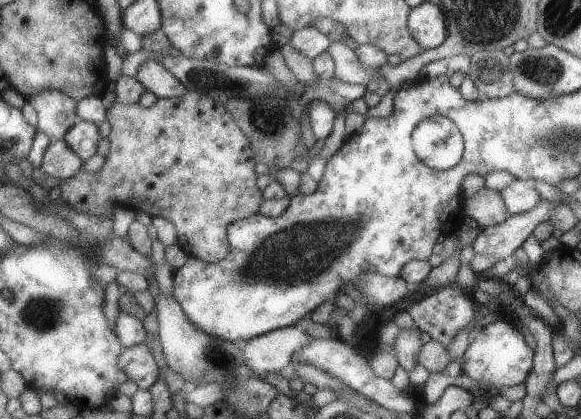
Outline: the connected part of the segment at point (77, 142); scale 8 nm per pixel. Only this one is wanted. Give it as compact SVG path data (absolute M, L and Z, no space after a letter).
M82 120L66 132L64 139L86 161L99 153L102 137L99 124L93 121Z

